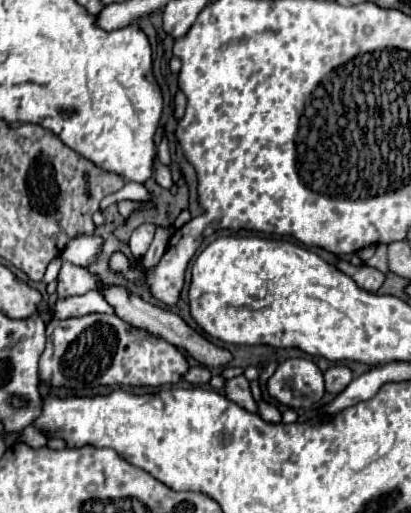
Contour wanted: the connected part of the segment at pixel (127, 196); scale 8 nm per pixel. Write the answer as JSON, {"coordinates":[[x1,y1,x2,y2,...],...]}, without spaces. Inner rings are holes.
{"coordinates":[[127,182,118,192,108,195,100,202,100,210,103,211,110,205,123,201,143,201,150,198,150,194,143,184]]}

